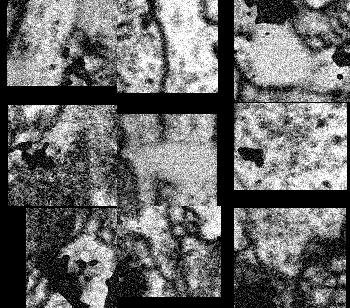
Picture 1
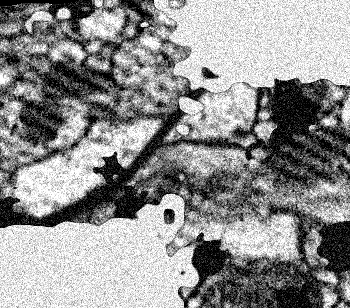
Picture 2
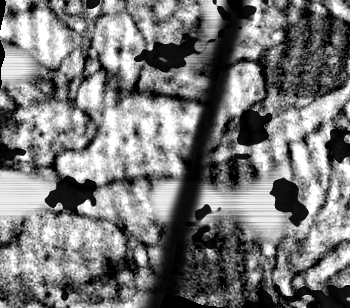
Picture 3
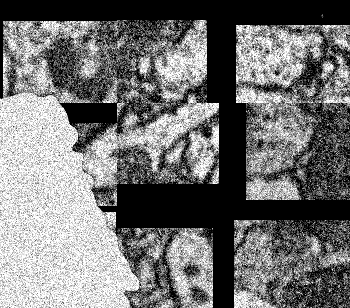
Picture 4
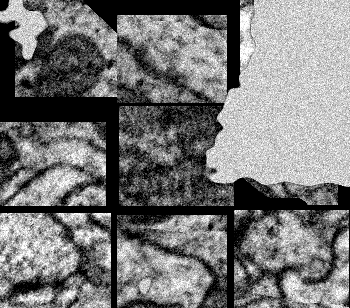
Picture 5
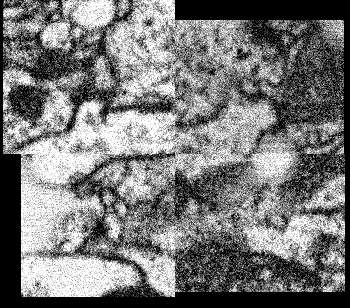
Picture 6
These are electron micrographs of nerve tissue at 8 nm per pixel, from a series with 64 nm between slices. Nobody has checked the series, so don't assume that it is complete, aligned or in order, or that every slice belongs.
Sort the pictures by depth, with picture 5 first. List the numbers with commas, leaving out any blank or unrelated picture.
5, 3, 4, 1, 6, 2

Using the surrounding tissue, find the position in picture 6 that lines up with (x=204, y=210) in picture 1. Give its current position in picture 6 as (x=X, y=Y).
(x=252, y=132)

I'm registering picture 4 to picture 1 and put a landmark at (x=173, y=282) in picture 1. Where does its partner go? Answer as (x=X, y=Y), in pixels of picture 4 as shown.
(x=202, y=111)

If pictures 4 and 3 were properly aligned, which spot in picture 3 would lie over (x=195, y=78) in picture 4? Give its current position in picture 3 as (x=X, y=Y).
(x=314, y=256)

